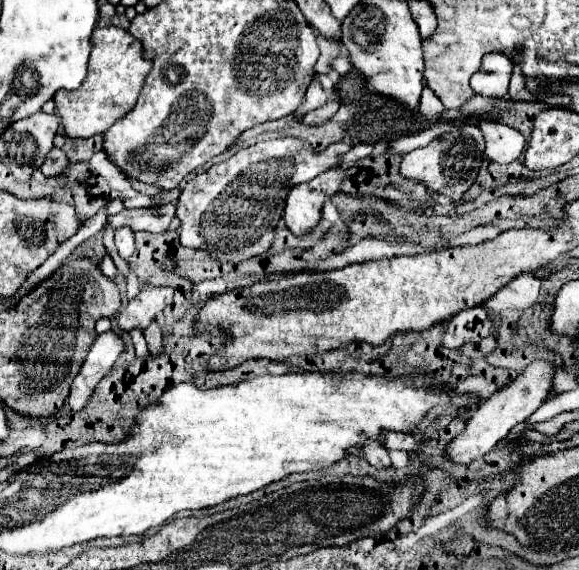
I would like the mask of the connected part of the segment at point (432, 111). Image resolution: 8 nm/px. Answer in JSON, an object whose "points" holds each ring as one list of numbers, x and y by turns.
{"points":[[425,84,423,92,421,92,421,106,419,106,419,116,425,118,425,120,437,120,443,112,443,104,441,100,437,98,437,94]]}

